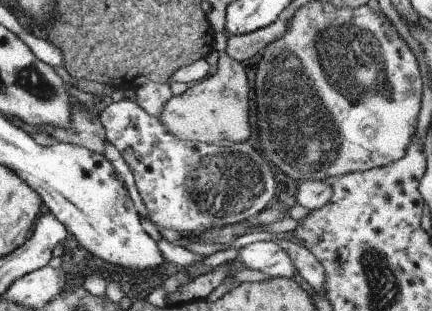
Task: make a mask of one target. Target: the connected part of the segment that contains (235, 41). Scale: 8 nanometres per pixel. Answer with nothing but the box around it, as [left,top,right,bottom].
[226,16,289,62]

